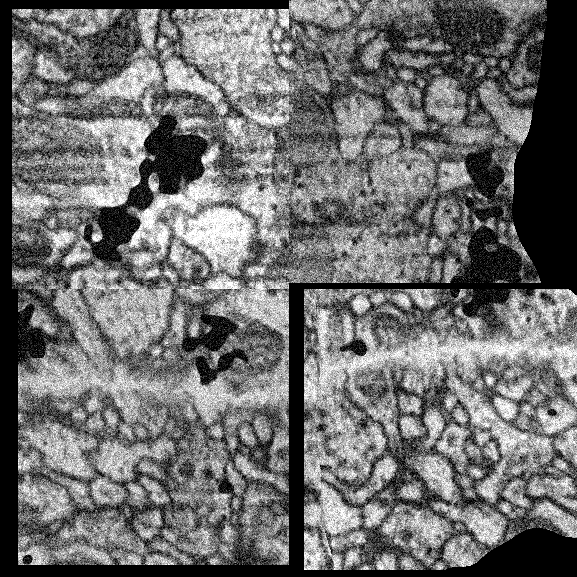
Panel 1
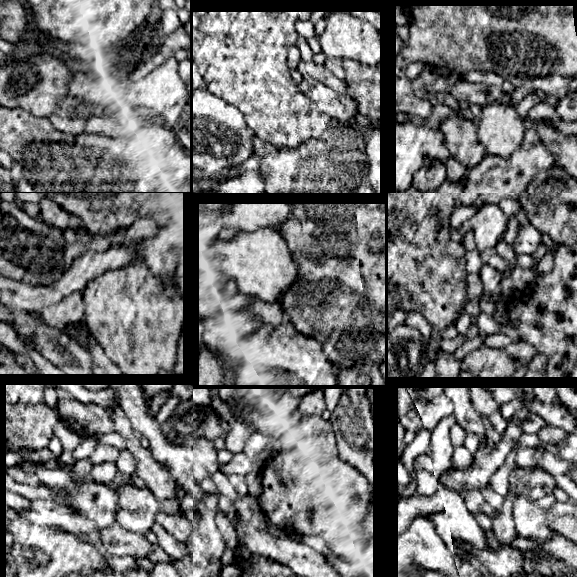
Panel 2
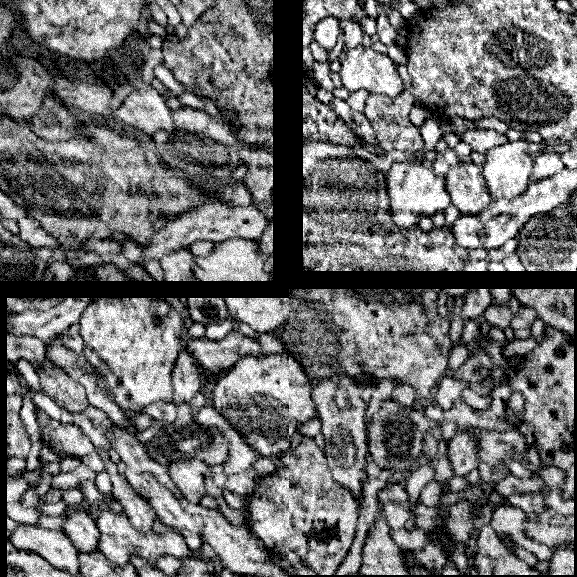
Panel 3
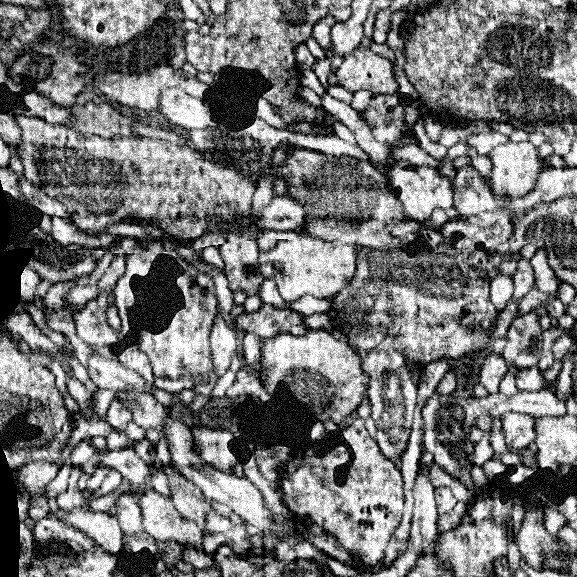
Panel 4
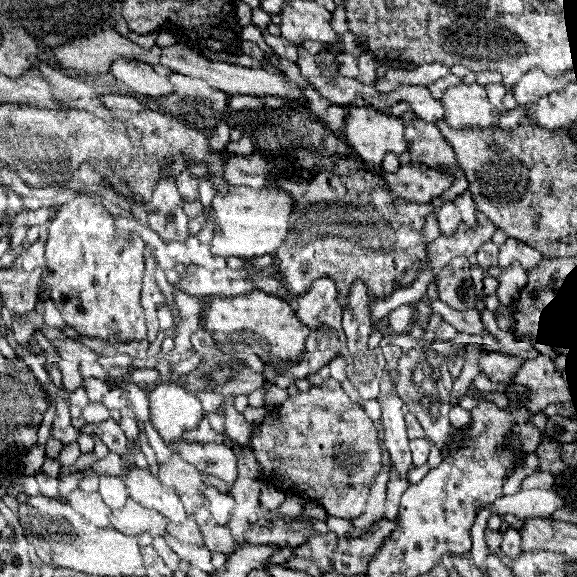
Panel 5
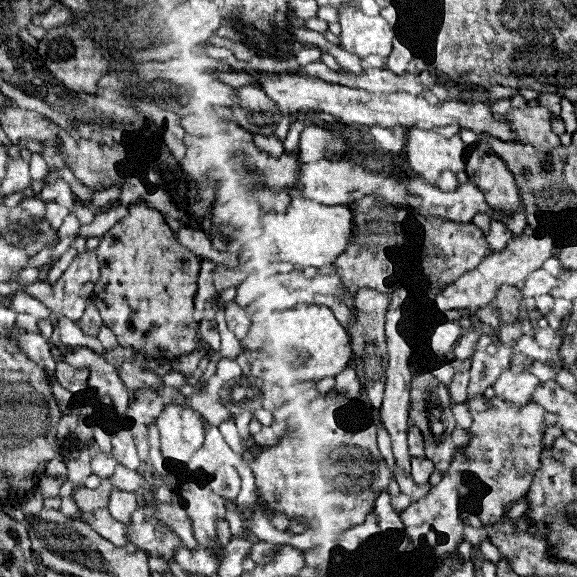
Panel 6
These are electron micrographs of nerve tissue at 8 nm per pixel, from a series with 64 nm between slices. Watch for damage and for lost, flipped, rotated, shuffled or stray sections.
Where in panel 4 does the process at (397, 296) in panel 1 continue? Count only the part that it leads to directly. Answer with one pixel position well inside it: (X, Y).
(448, 385)

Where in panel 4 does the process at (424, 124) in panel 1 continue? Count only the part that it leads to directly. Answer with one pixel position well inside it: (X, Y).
(469, 191)

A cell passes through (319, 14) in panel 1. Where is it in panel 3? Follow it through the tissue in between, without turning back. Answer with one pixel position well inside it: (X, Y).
(363, 70)

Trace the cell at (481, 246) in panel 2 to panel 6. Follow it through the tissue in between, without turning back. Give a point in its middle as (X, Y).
(498, 236)

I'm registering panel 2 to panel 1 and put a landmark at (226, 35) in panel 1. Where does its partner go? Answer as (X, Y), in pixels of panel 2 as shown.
(244, 58)

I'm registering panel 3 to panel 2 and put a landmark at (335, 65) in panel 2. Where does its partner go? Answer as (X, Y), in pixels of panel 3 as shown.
(355, 99)

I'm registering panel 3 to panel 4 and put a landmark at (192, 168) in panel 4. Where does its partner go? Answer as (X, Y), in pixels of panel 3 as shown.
(162, 175)

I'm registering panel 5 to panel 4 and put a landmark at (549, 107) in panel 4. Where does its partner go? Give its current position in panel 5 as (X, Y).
(493, 46)

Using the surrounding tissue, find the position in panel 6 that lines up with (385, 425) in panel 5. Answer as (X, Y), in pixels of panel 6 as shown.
(389, 440)

